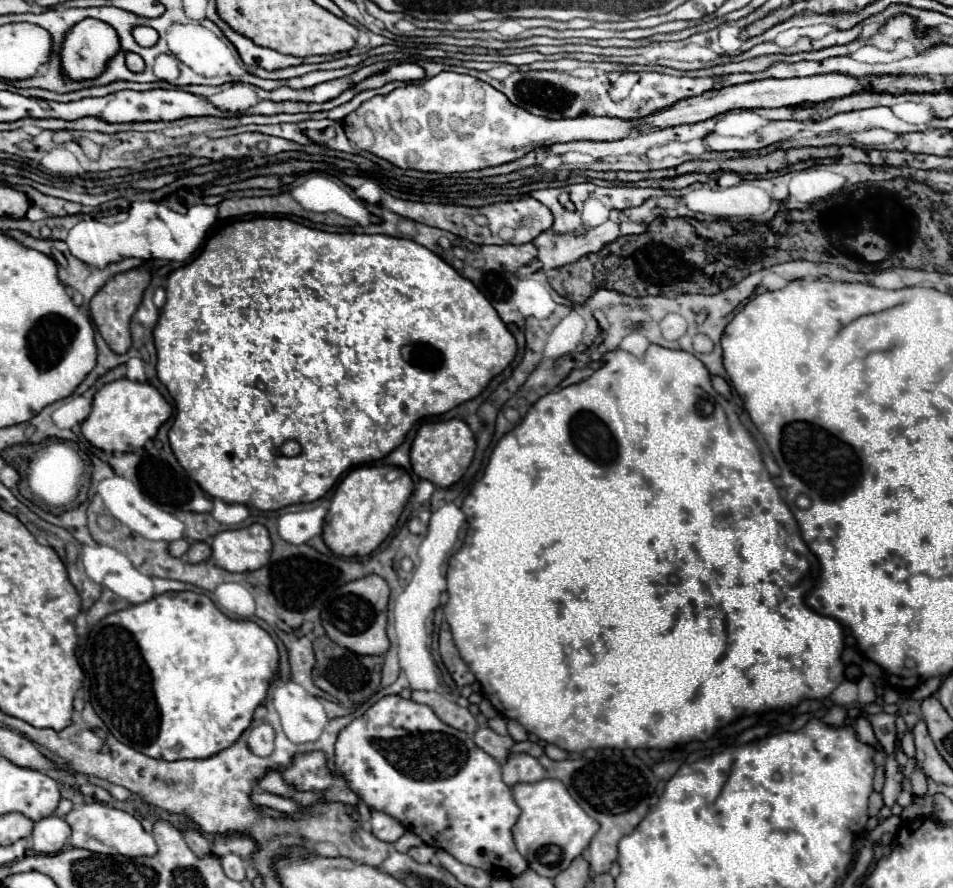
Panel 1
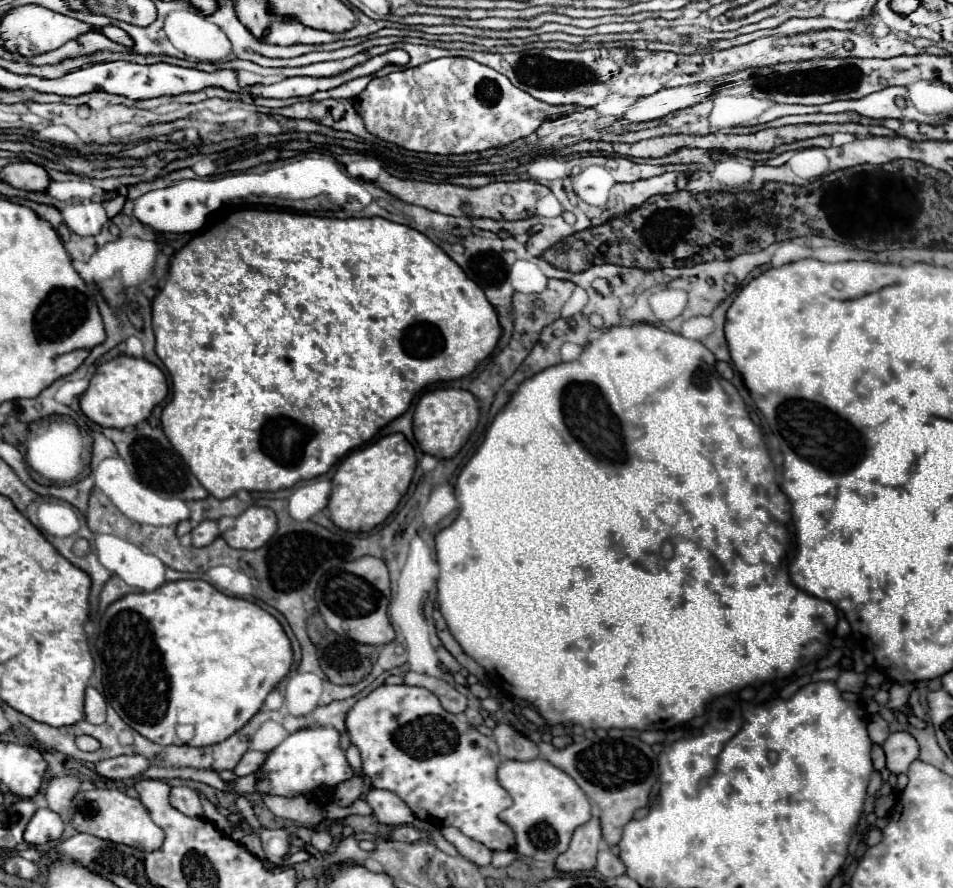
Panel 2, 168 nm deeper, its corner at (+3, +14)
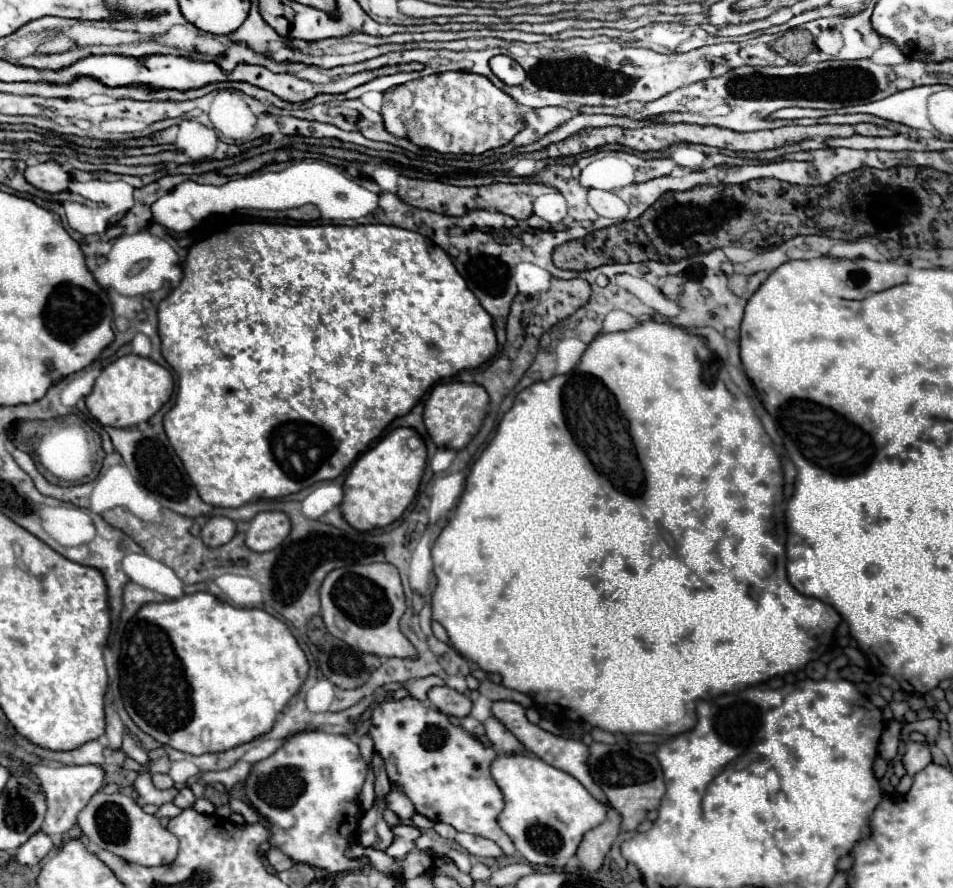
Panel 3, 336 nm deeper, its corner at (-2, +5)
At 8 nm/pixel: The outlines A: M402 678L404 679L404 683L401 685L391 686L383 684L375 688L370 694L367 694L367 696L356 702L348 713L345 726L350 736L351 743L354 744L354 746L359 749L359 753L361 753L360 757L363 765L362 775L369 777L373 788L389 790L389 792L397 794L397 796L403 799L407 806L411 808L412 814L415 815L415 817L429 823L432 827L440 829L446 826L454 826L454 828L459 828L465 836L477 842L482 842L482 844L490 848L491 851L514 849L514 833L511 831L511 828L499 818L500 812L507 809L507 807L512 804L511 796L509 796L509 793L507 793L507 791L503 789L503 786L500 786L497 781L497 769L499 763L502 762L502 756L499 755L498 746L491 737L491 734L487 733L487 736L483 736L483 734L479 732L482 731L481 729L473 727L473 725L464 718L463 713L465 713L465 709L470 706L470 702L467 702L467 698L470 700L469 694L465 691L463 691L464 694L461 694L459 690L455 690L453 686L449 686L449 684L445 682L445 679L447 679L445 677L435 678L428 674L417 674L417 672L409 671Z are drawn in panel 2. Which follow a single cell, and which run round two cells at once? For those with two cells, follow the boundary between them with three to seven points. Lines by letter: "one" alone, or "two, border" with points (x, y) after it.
A: two, border (403, 683), (426, 687), (448, 711), (462, 716)

